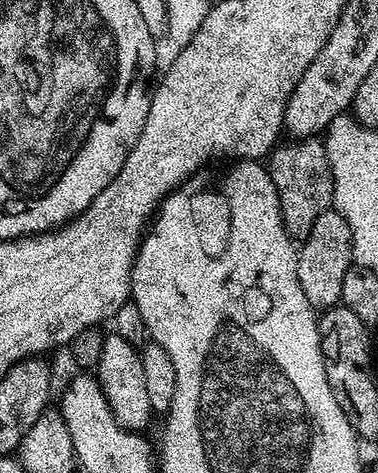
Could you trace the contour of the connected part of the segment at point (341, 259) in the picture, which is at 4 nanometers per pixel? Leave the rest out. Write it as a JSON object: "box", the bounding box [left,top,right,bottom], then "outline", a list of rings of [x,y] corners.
{"box":[298,210,354,312],"outline":[[[328,210],[316,217],[316,225],[312,225],[312,233],[301,240],[298,252],[298,280],[300,289],[304,289],[304,297],[319,312],[337,307],[342,302],[344,289],[344,273],[354,263],[354,242],[348,221],[336,210]]]}

